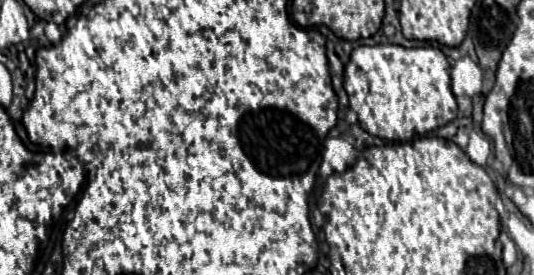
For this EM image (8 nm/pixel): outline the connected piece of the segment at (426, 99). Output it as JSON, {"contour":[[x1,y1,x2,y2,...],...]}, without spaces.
{"contour":[[376,44,358,46,350,54,350,62,344,68,344,90,350,100,350,108,358,114,360,126,382,140,408,142,414,136,422,136,438,126,448,124,456,118,458,106,450,88,450,64,446,56,432,46,404,48,398,44]]}

